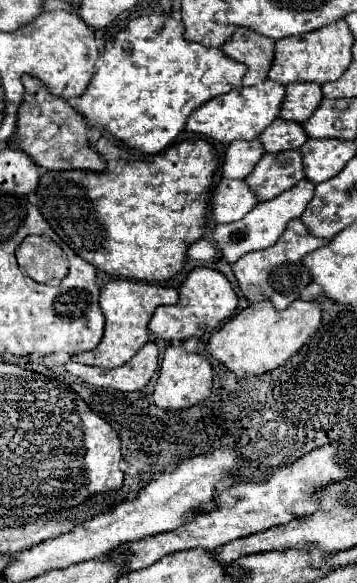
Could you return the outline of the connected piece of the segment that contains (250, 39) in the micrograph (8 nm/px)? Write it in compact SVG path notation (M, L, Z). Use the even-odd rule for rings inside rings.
M238 28L232 38L222 44L222 52L246 64L246 74L242 78L242 86L254 86L268 78L268 68L274 60L274 40L266 40L266 36L258 36L256 32L246 32L246 28Z

